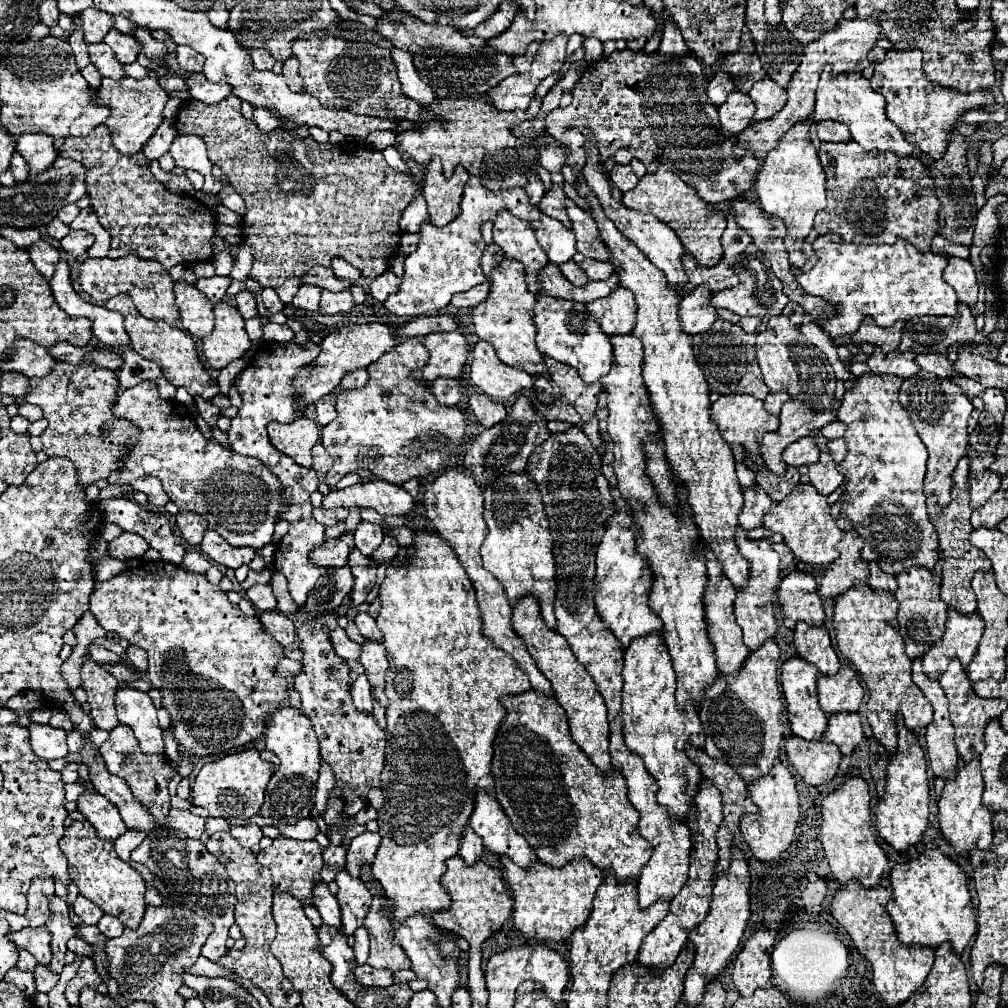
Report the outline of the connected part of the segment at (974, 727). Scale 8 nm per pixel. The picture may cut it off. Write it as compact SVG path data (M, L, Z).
M953 659L949 663L949 669L939 677L939 683L949 699L949 719L955 727L955 747L961 755L961 759L967 763L969 759L973 759L973 755L981 755L983 751L983 731L985 731L985 725L989 723L991 717L997 717L1005 711L1007 707L1007 701L1005 699L981 699L975 695L973 687L971 687L971 681L967 677L967 671L963 669L963 665Z

